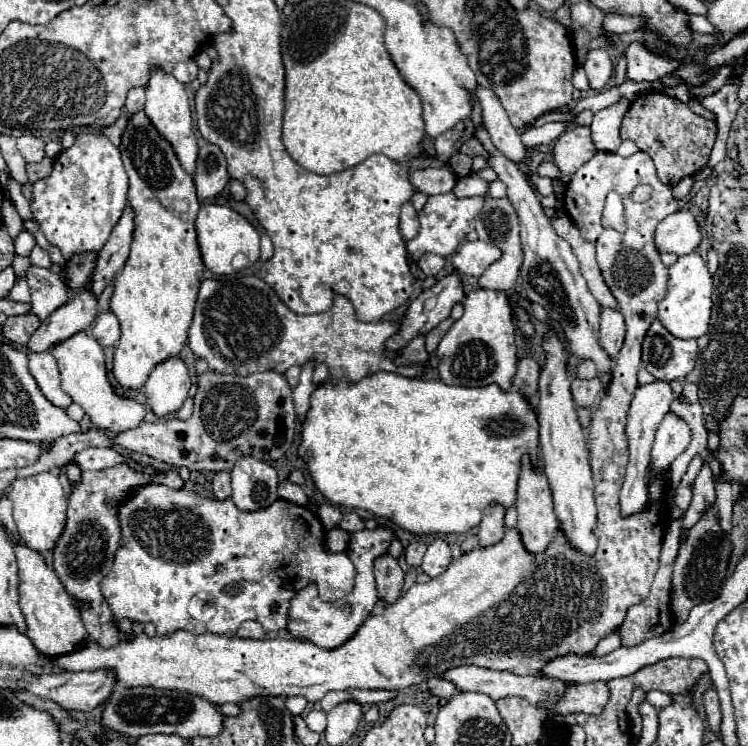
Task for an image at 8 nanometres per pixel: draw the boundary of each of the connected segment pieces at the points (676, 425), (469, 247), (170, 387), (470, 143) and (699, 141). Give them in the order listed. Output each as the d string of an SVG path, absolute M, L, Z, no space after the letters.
M669 412L663 418L661 426L657 428L657 436L655 436L653 452L651 452L651 468L653 468L653 472L655 474L665 472L669 468L669 464L681 452L685 452L689 442L691 442L691 428L687 426L687 422L683 418Z
M483 240L465 242L453 256L453 266L461 276L481 276L489 264L501 258L501 250L493 244L485 244Z
M175 356L167 358L155 366L145 382L145 394L151 410L157 416L165 416L181 408L187 392L191 388L191 376L187 364Z
M475 138L467 140L467 142L459 148L459 152L461 152L461 154L467 154L467 156L485 156L485 154L487 154L487 152L483 150L483 146L479 144L479 140L475 140Z
M661 90L641 92L629 106L621 122L621 138L633 140L639 150L647 152L657 168L657 178L663 184L677 184L685 176L693 176L707 166L709 152L717 136L717 126L703 116L691 112L681 100L667 96Z

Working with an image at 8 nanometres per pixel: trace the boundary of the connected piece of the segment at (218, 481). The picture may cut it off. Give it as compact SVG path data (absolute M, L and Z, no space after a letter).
M217 472L213 478L213 492L217 500L231 498L231 474L229 472Z

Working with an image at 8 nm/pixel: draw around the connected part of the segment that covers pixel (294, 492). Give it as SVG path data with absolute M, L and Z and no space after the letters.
M285 480L285 482L279 484L279 498L287 500L287 502L293 502L297 506L305 506L309 502L307 496L305 496L305 492L301 490L301 486L291 484L289 480Z

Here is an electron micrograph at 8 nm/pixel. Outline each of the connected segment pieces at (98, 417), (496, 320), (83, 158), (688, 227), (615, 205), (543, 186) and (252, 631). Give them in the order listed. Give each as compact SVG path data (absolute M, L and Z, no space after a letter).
M77 332L75 336L59 342L51 354L55 356L61 372L61 388L77 402L85 414L91 418L91 422L109 434L127 432L133 428L139 428L139 424L145 418L145 404L137 402L135 398L119 396L115 388L111 386L107 378L107 366L105 366L105 354L103 348L97 344L97 340L85 332Z
M477 288L471 290L465 300L463 300L463 316L449 328L449 332L443 336L437 348L439 356L439 378L449 384L449 386L489 386L497 384L503 392L511 388L511 378L515 376L517 370L517 346L515 346L515 330L517 326L513 324L513 308L509 304L509 298L501 290L485 290Z
M79 134L75 144L63 150L49 178L33 184L31 212L49 244L57 246L65 260L81 252L99 252L109 240L127 206L127 174L115 144L103 134Z
M679 210L667 216L655 232L655 244L663 252L673 252L677 256L691 254L701 244L701 228L695 214L689 210Z
M617 192L607 194L601 224L603 224L603 228L613 228L617 232L625 232L625 228L627 228L625 212L623 212L623 204L621 204L621 196L617 196Z
M527 172L529 180L535 184L539 196L551 196L553 194L553 186L551 186L551 180L545 178L545 176L539 176L537 172Z
M247 620L247 622L243 622L243 624L239 626L237 636L259 640L259 638L263 638L263 636L265 636L265 630L263 630L263 626L261 626L259 622L255 622L255 620Z

